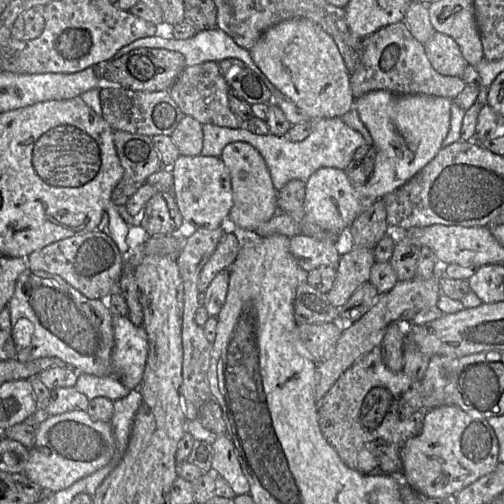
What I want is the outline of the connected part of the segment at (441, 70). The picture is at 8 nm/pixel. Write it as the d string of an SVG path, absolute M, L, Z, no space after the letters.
M435 32L424 47L432 67L441 75L462 77L469 65L456 41L446 34Z

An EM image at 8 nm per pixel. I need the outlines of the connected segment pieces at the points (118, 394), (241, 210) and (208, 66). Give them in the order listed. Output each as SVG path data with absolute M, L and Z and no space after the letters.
M78 373L74 386L89 400L97 397L106 397L112 401L120 400L130 393L114 375L96 376L86 373Z
M242 141L227 144L220 158L230 172L233 190L233 206L225 226L231 225L236 230L255 231L279 211L278 191L273 186L266 162L255 147Z
M204 62L183 70L169 88L169 93L182 113L191 116L201 124L214 124L227 128L241 128L243 122L230 109L226 78L221 74L218 62Z

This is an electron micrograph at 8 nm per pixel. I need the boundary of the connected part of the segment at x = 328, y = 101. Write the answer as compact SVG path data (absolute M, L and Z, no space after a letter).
M306 18L281 21L268 28L249 53L269 81L310 119L341 118L354 108L350 72L330 35Z

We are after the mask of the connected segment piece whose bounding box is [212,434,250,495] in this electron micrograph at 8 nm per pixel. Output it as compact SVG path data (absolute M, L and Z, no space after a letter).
M228 434L212 444L212 469L230 485L236 495L249 494L250 484L244 475L235 446Z

